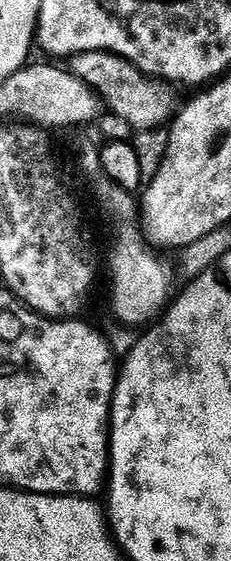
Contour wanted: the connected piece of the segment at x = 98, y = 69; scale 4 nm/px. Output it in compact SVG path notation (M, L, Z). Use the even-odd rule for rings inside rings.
M95 49L85 53L77 53L71 58L70 72L80 81L86 82L97 94L100 101L116 117L129 121L136 129L156 129L159 125L167 126L173 120L174 110L177 108L176 97L172 94L173 86L155 77L147 77L131 61L120 57L116 53L108 53L105 49Z

